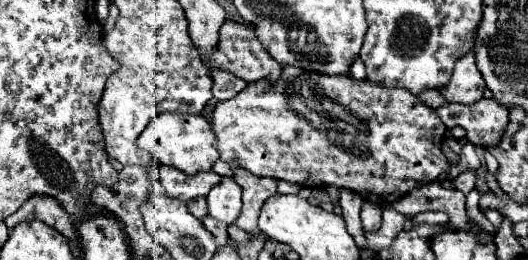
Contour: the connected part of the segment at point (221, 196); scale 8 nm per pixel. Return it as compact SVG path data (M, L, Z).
M222 177L218 185L212 187L208 193L208 215L220 219L224 223L234 223L240 215L242 207L242 189L232 177Z

